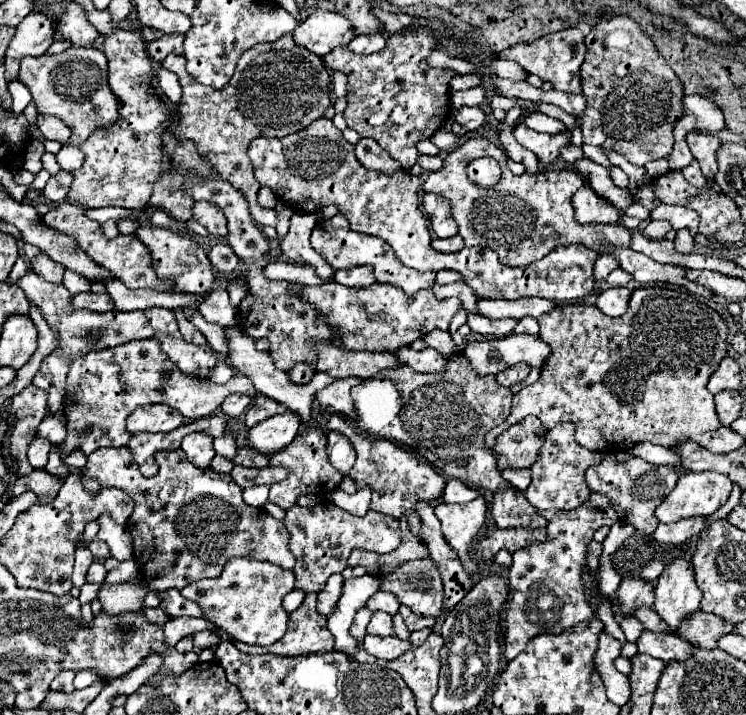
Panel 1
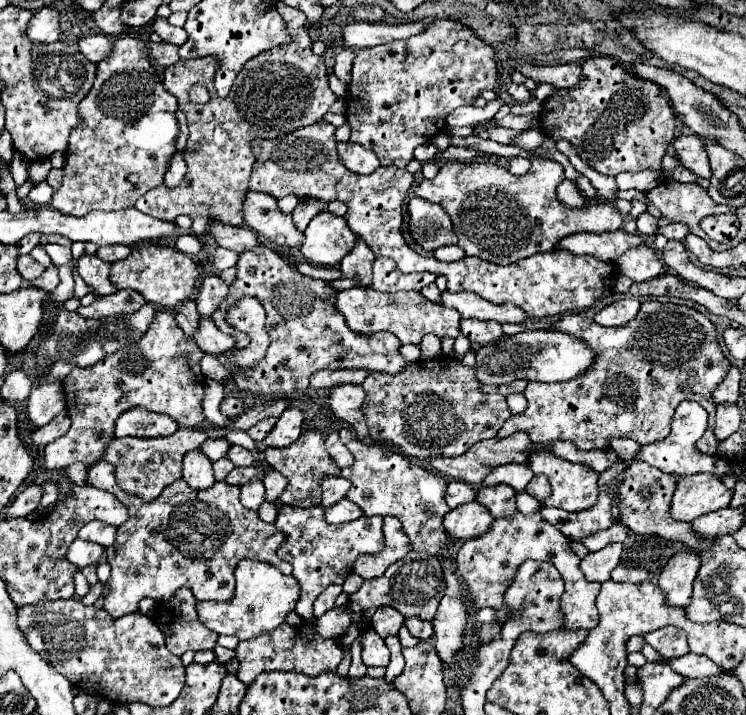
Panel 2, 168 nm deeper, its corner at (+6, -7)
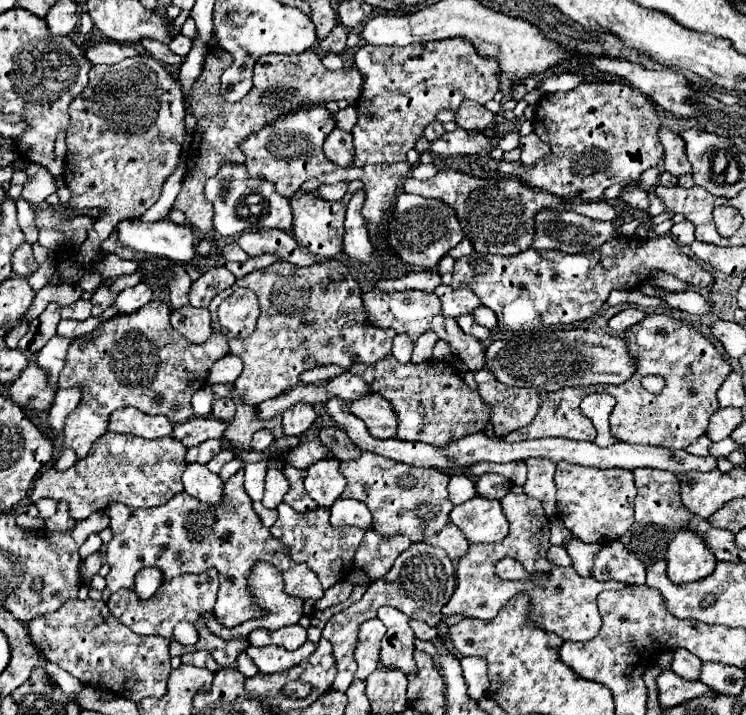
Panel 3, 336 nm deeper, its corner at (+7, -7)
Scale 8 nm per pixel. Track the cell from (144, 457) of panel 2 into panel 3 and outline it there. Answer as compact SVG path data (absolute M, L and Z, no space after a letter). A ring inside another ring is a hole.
M107 432L93 444L91 452L83 460L77 460L69 470L57 472L51 468L43 472L35 482L31 500L65 500L69 504L71 518L77 522L89 518L93 512L105 510L111 502L123 502L133 508L167 504L177 492L183 492L181 474L187 466L185 450L187 448L177 440L171 440L171 436L147 440L131 434Z

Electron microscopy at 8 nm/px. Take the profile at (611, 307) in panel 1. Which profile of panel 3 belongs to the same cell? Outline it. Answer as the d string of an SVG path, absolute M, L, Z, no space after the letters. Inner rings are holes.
M627 308L627 310L615 314L615 316L609 320L609 328L611 328L613 332L625 332L625 330L629 330L631 326L635 326L637 322L641 322L643 316L645 316L645 314L643 314L641 310L637 310L637 308Z

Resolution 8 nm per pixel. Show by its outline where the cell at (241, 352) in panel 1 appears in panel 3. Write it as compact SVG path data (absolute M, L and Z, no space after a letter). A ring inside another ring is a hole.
M183 306L171 312L171 326L175 326L187 340L203 342L213 332L211 330L211 316L207 308L193 308Z

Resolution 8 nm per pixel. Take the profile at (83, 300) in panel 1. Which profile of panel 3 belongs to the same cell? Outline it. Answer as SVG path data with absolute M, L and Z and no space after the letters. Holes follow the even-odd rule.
M141 282L133 288L127 288L123 290L117 300L115 300L115 306L119 310L119 314L129 314L129 312L137 312L141 306L145 306L147 302L151 302L153 298L153 290L147 282Z

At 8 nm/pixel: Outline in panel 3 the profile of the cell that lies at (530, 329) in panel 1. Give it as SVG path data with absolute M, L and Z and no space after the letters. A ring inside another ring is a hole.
M485 306L475 308L473 318L475 318L477 324L481 324L481 326L485 326L485 328L489 328L489 330L497 328L497 316L495 316L495 312L489 310L489 308L485 308Z

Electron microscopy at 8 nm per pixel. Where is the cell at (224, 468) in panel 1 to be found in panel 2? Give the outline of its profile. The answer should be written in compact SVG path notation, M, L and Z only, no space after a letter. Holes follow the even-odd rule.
M220 458L212 466L214 466L214 478L216 480L224 480L228 476L228 472L232 472L232 468L234 468L228 458Z

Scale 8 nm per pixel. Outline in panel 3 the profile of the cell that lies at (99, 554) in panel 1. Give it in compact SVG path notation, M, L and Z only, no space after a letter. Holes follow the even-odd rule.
M91 534L83 544L81 544L81 548L79 548L79 556L81 558L87 558L89 554L93 554L93 552L99 552L101 550L101 538L99 538L99 534Z

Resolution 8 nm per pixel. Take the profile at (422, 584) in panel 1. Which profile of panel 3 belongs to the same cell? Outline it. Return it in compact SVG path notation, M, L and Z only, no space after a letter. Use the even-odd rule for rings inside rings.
M411 544L411 548L407 548L403 556L399 556L399 560L395 560L395 568L391 568L387 576L371 582L365 596L359 602L335 614L323 628L323 638L333 644L333 654L337 660L337 678L331 688L347 692L347 688L355 680L353 674L357 670L357 664L353 652L357 644L357 630L363 620L377 618L377 610L381 606L393 606L413 620L423 620L429 626L437 626L443 618L441 608L451 598L453 590L455 590L455 566L447 556L447 552L431 544Z

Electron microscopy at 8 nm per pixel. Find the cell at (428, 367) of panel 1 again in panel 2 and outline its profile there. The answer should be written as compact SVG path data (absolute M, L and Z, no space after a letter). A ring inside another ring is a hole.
M256 244L244 250L236 262L236 280L230 292L220 304L220 312L212 316L214 324L236 338L236 346L244 348L250 338L226 322L226 312L238 300L252 296L260 300L266 310L266 332L270 336L270 346L266 358L250 370L240 370L234 378L242 390L272 396L300 394L308 390L308 378L318 370L342 370L342 368L368 368L386 374L400 374L410 366L410 362L400 354L400 342L390 332L376 332L372 336L354 334L346 324L344 316L332 308L332 296L336 294L324 280L314 280L310 276L298 274L292 264L280 258L266 244Z

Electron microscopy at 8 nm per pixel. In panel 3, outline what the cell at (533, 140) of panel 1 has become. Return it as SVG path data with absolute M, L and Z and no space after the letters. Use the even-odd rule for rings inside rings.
M465 100L459 110L455 110L455 124L465 130L477 130L477 128L491 128L495 122L495 116L481 104L475 104L473 100Z

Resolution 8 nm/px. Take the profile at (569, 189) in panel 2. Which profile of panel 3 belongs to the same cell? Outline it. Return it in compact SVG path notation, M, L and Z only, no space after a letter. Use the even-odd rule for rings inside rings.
M607 82L607 84L579 84L571 92L555 92L547 94L535 104L533 130L539 134L543 142L551 146L551 154L539 160L535 166L525 168L523 162L505 162L501 160L497 170L503 176L519 176L525 184L537 186L549 194L555 194L563 200L581 200L593 202L599 200L603 190L611 184L623 184L637 180L647 168L653 168L663 158L663 146L657 140L659 124L645 118L645 108L653 108L649 100L645 100L639 92L635 92L629 84L623 82Z

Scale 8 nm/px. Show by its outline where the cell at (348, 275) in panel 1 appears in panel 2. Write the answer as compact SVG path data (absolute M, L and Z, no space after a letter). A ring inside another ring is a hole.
M360 240L356 250L344 256L344 260L340 262L342 278L352 278L352 280L358 280L362 286L370 286L372 284L372 262L374 262L372 250Z

